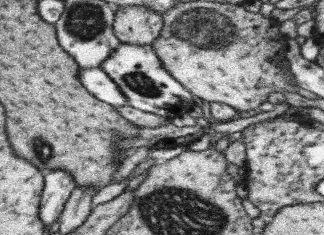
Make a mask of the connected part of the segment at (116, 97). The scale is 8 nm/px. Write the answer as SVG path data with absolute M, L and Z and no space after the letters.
M100 67L80 69L79 81L81 81L83 87L85 87L91 95L95 95L99 101L105 101L105 103L115 108L128 105L123 92L103 69Z

